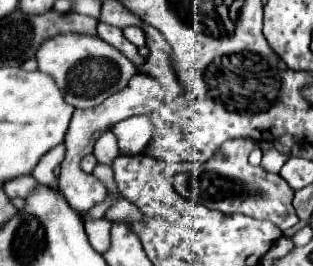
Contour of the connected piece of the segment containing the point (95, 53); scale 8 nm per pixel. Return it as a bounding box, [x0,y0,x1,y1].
[36,34,138,108]

